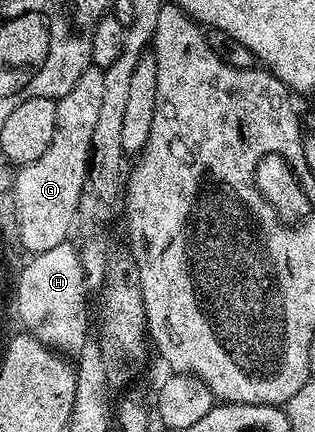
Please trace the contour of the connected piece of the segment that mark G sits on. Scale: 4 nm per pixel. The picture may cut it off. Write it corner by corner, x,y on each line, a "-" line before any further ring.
92,65
86,73
57,100
57,125
53,141
45,149
44,159
27,168
19,177
18,198
20,223
27,247
49,250
68,242
75,225
77,201
87,180
87,163
91,160
91,142
97,116
101,113
101,100
105,94
105,77
100,68

